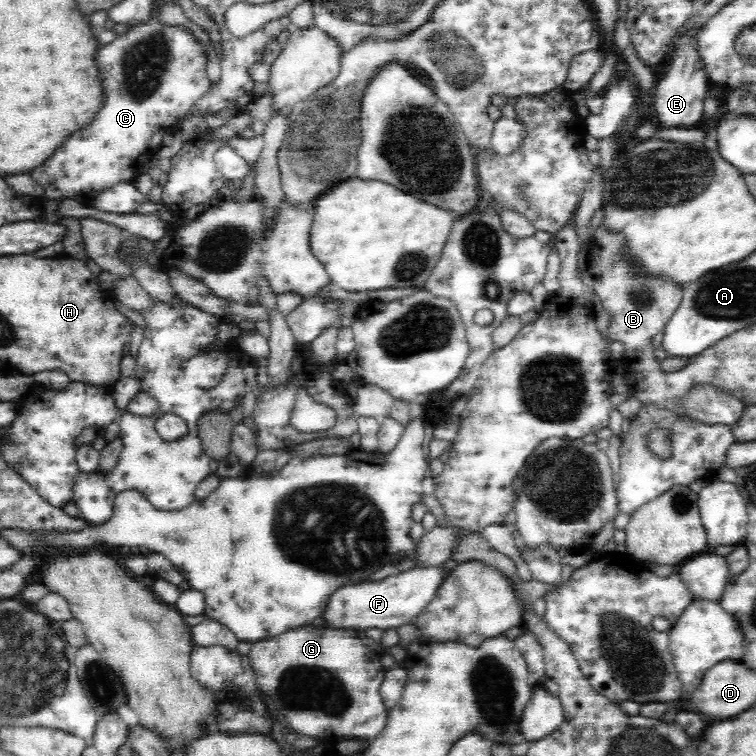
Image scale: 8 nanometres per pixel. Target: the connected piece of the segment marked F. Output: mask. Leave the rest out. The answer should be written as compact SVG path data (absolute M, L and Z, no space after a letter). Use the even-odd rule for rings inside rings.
M443 565L414 566L379 581L366 580L364 583L346 586L330 596L326 611L317 622L328 622L326 627L335 629L397 629L399 626L414 622L435 598L438 588L449 573Z

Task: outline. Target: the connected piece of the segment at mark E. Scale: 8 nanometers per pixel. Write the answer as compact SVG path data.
M700 29L682 34L681 38L675 41L669 71L664 78L656 82L656 88L652 90L654 110L660 128L690 129L702 122L704 98L712 83L703 69L703 63L699 61L698 54L695 53L695 46L691 44L691 39L697 30Z

